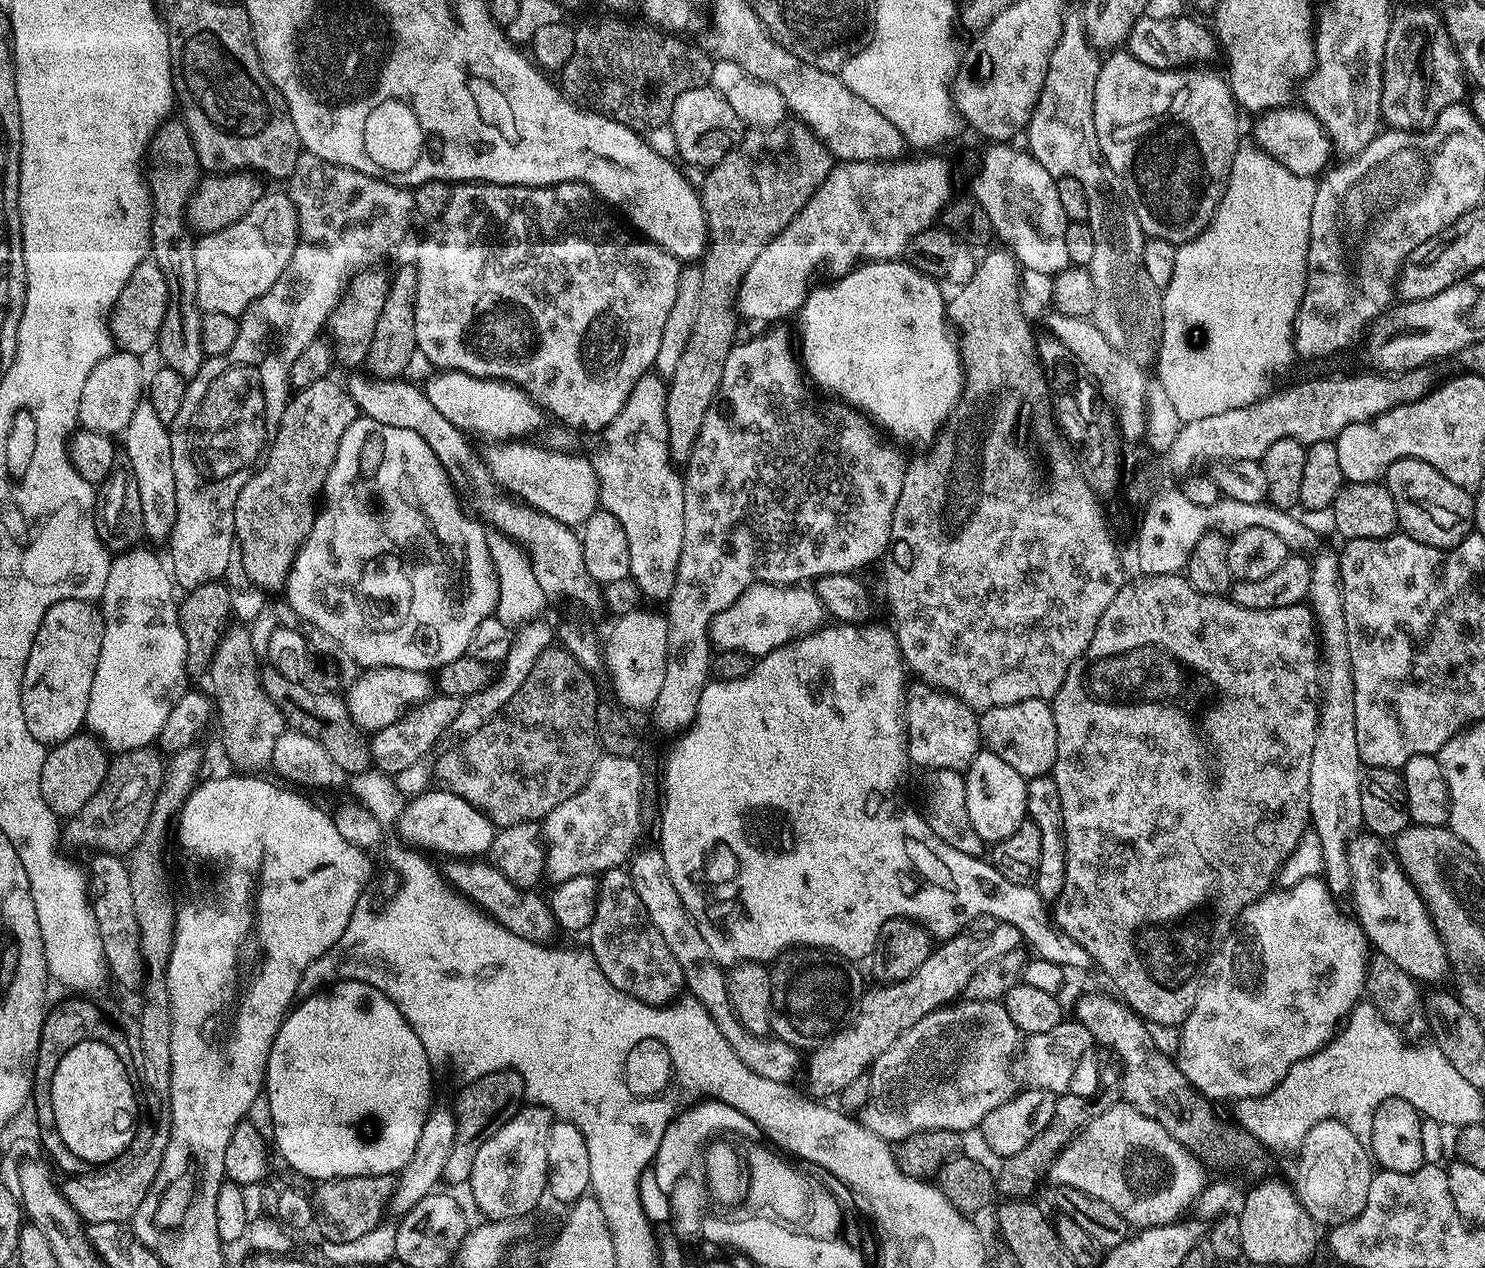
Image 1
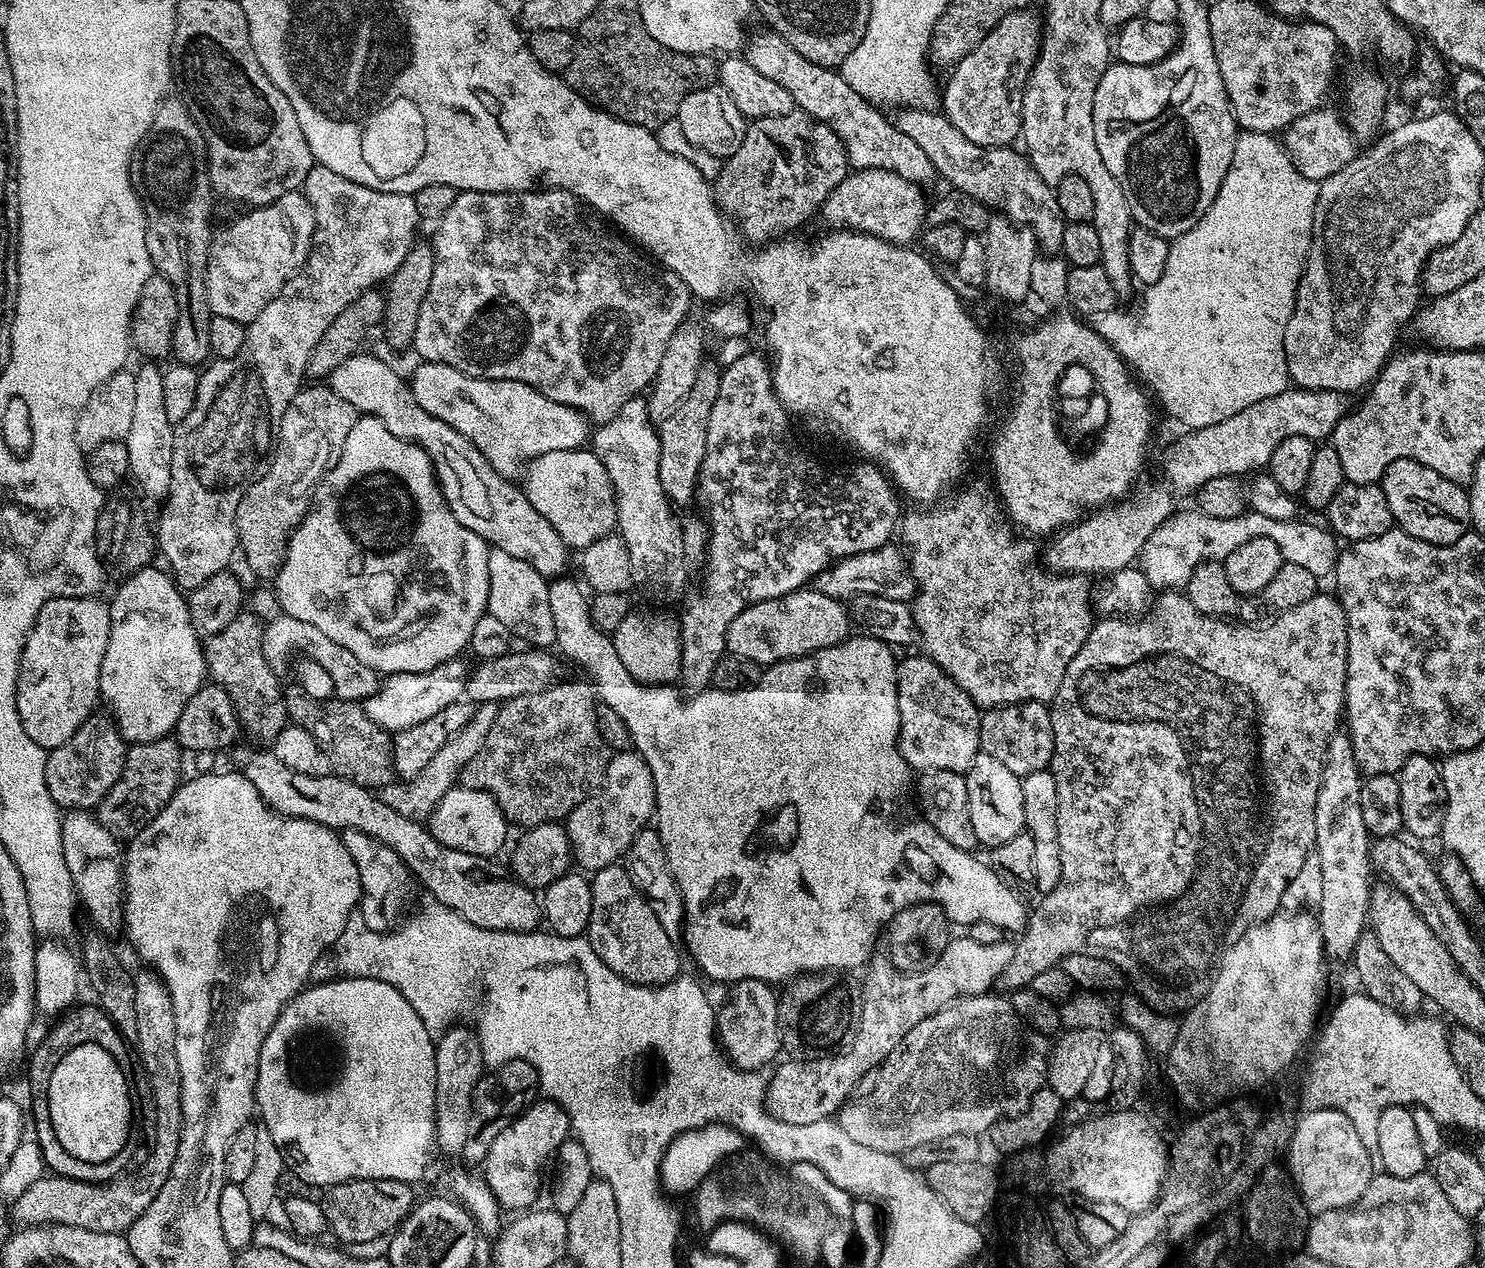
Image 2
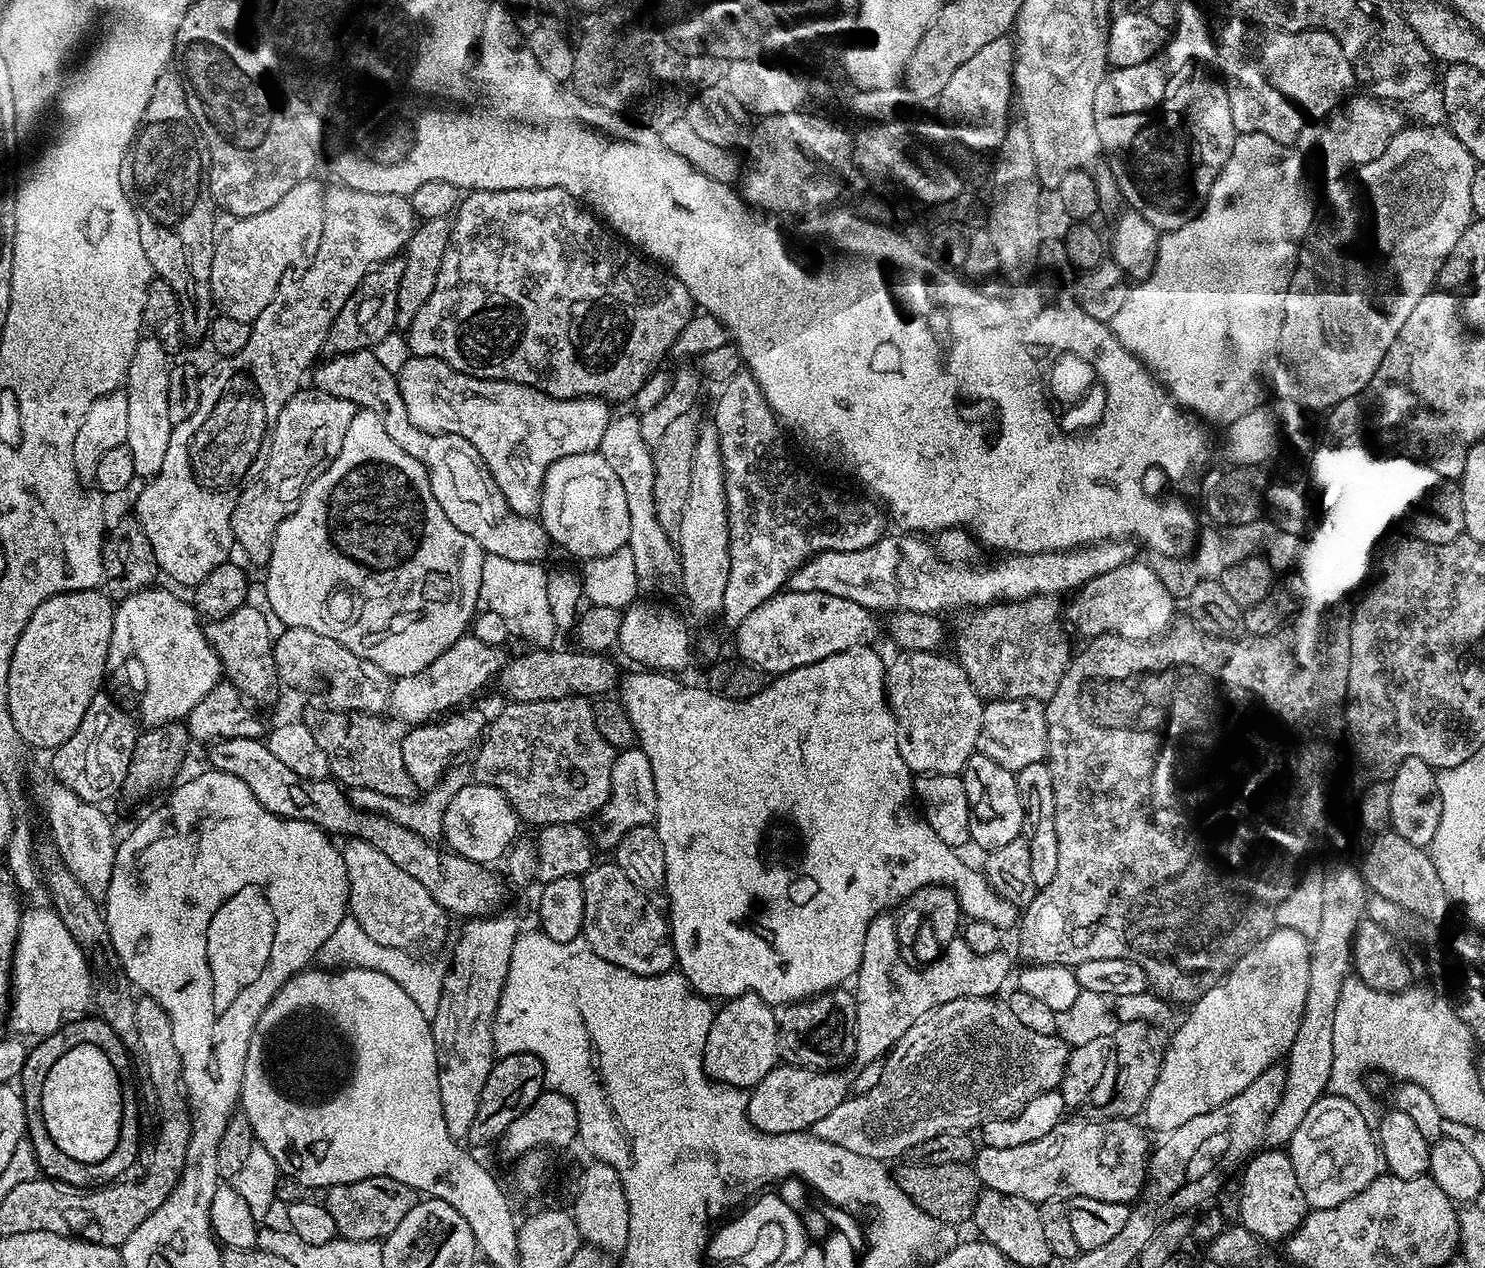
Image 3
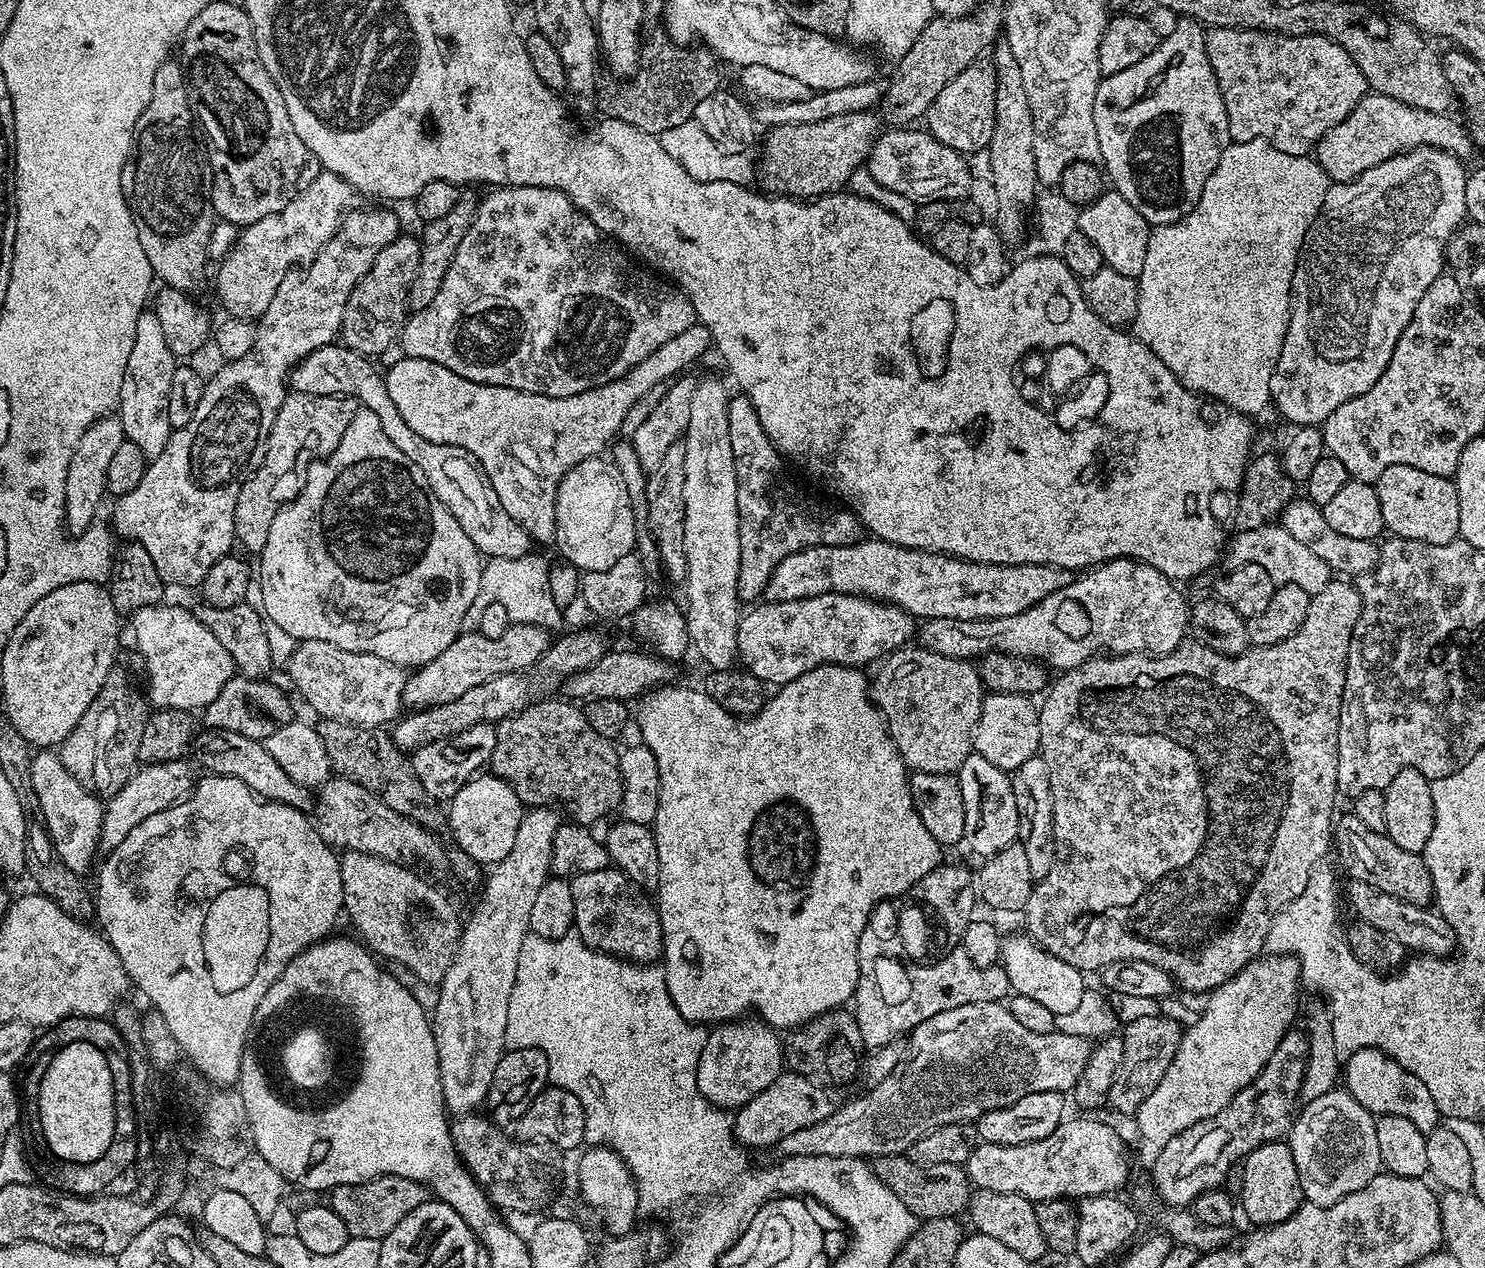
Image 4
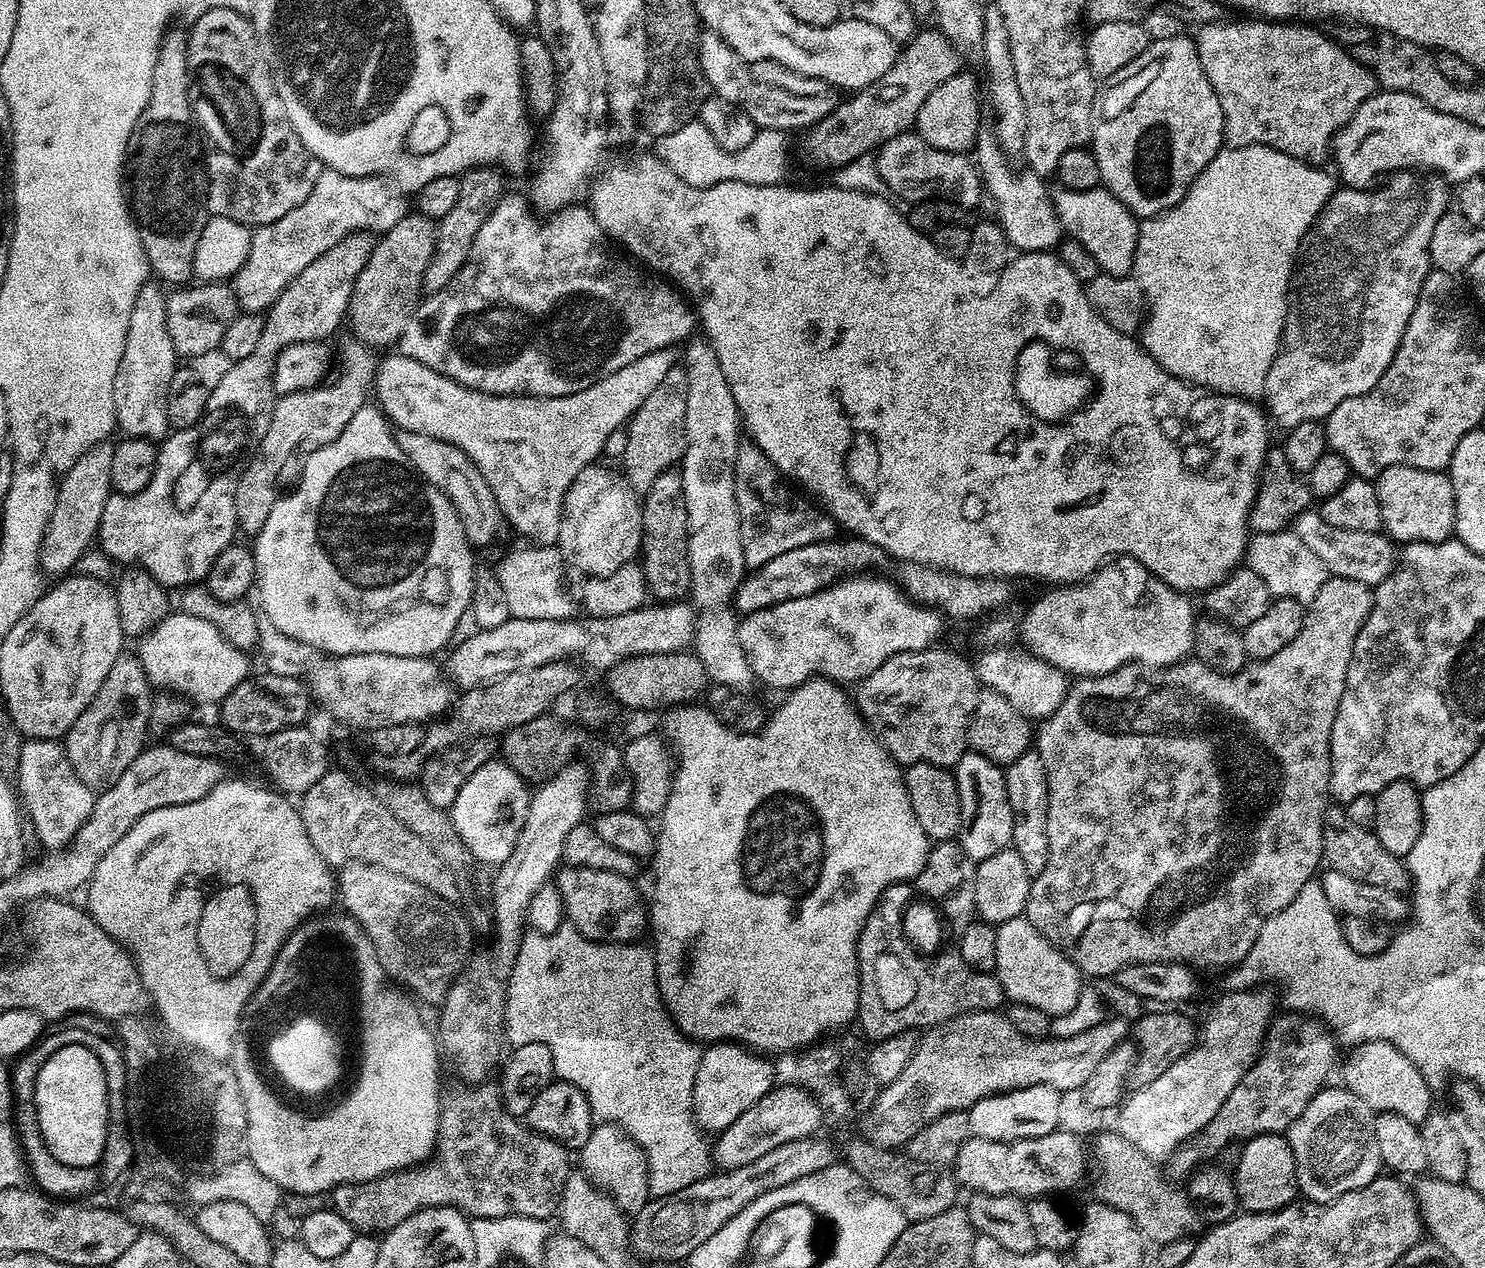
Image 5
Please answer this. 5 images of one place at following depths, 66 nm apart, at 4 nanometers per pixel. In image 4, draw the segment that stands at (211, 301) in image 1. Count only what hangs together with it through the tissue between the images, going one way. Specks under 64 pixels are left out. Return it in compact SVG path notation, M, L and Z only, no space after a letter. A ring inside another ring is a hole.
M322 170L278 214L266 214L266 218L258 218L258 222L247 225L237 235L236 245L219 261L220 269L216 272L216 296L225 309L227 315L234 318L242 318L253 322L259 321L260 315L274 302L274 294L278 294L278 286L282 286L284 280L289 279L291 268L299 269L301 266L311 264L312 259L320 253L322 246L330 242L330 238L340 229L340 222L346 210L353 207L352 196L354 189L338 174Z

